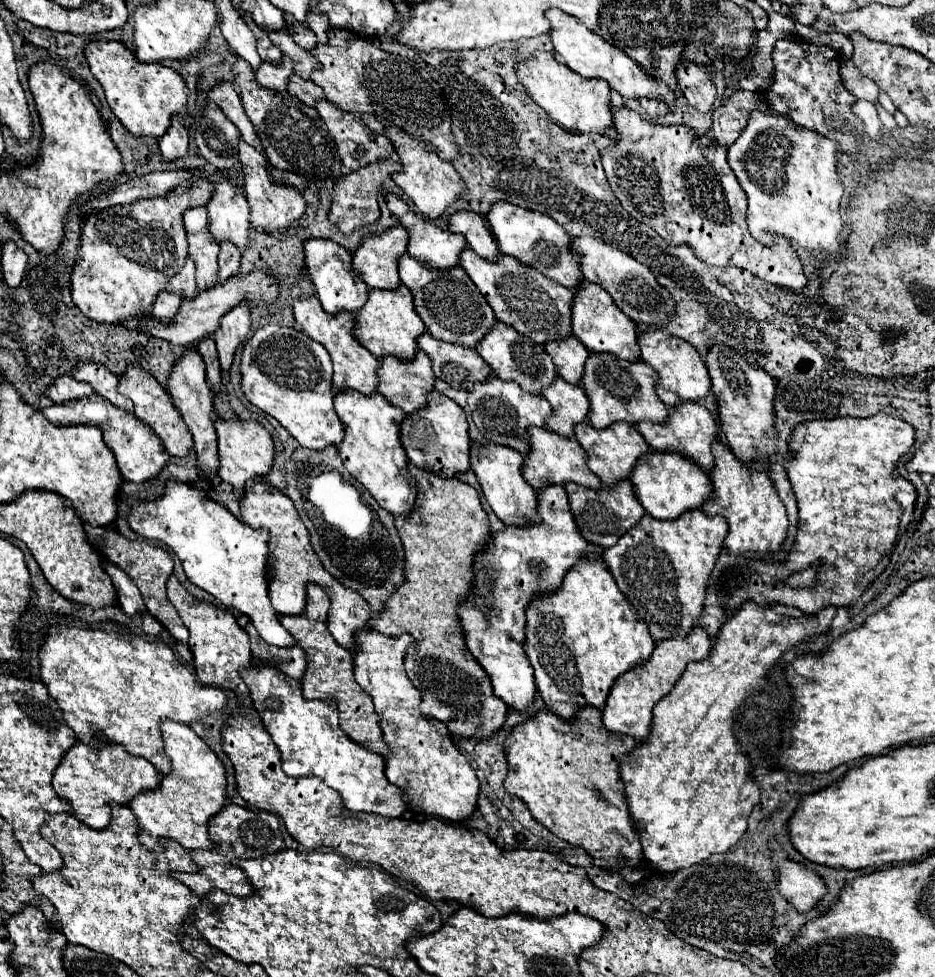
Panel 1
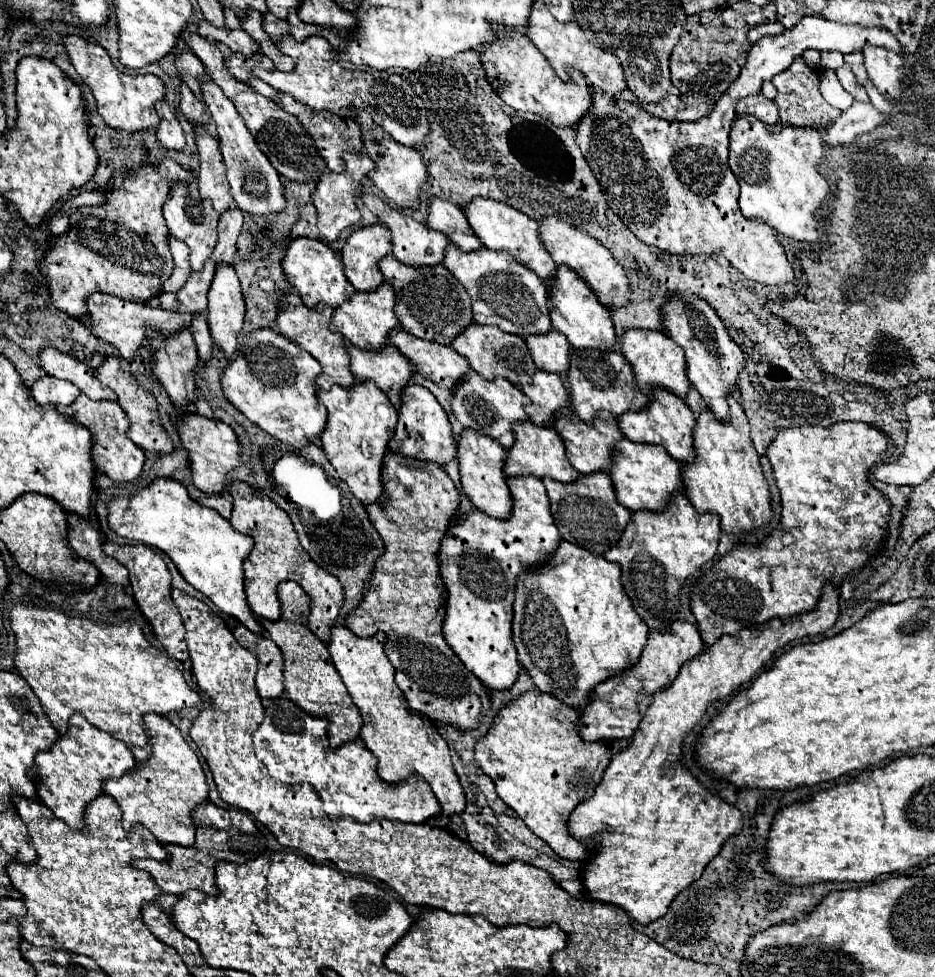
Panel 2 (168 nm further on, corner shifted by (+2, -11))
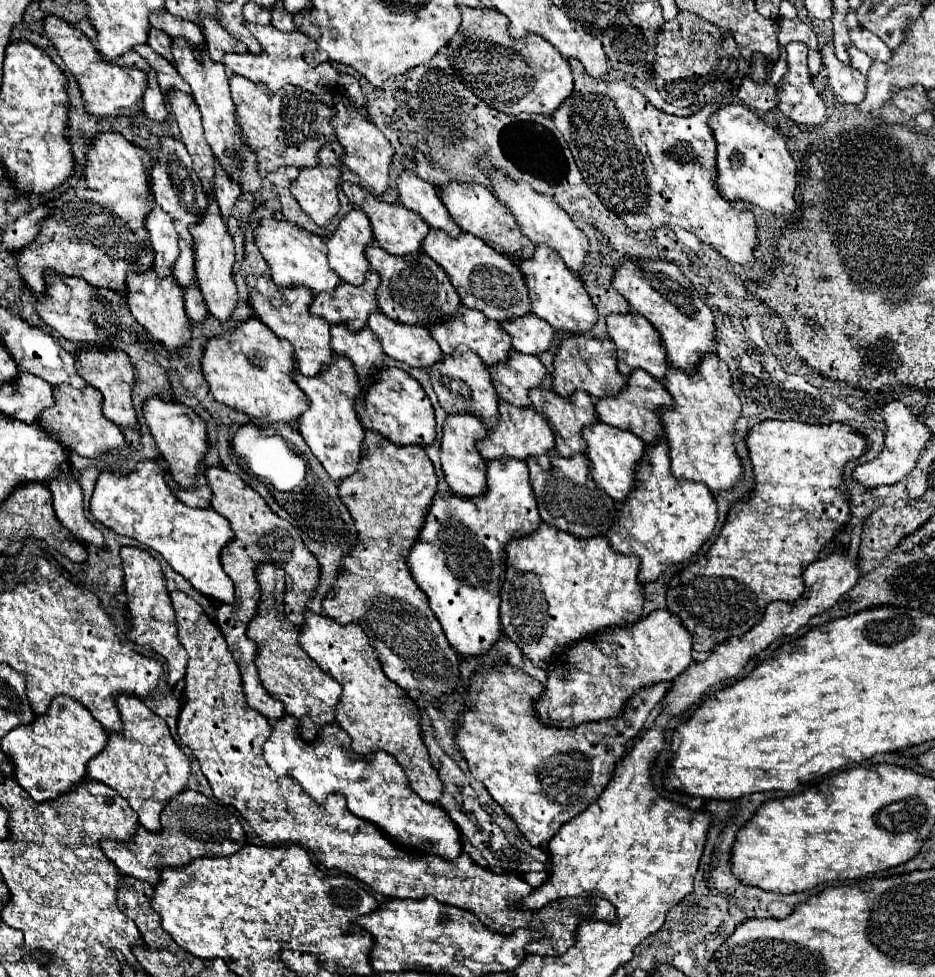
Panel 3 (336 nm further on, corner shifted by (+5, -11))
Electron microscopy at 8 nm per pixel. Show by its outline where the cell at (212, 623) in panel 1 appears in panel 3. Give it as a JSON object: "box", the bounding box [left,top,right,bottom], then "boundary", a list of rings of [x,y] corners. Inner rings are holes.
{"box":[170,590,616,956],"boundary":[[[174,590],[174,592],[170,592],[170,598],[172,598],[172,606],[174,606],[174,612],[176,612],[176,620],[178,620],[178,640],[190,656],[188,666],[186,666],[186,676],[184,676],[184,680],[186,680],[186,688],[184,688],[186,702],[182,706],[180,718],[178,718],[180,742],[184,746],[188,746],[194,752],[194,756],[198,758],[200,768],[202,768],[204,776],[208,778],[208,782],[212,786],[212,794],[220,802],[234,806],[248,820],[248,824],[262,838],[262,842],[266,842],[266,844],[298,842],[306,850],[310,850],[322,866],[338,868],[338,870],[362,880],[364,884],[368,884],[370,888],[380,892],[382,896],[414,898],[414,900],[434,896],[442,904],[460,906],[464,910],[470,910],[472,914],[478,916],[478,920],[486,928],[500,932],[500,934],[512,934],[516,928],[534,928],[534,930],[544,934],[544,940],[532,942],[528,946],[528,952],[538,954],[538,956],[548,956],[548,936],[576,936],[582,920],[612,922],[616,918],[616,908],[610,902],[598,900],[598,898],[592,898],[594,904],[584,902],[580,898],[572,898],[572,900],[564,898],[560,902],[550,902],[550,904],[546,904],[544,908],[538,908],[538,910],[520,908],[522,898],[526,898],[534,890],[522,878],[522,874],[518,874],[518,872],[504,872],[504,874],[490,872],[490,868],[478,866],[466,852],[460,852],[460,856],[454,858],[454,860],[446,860],[438,854],[416,852],[416,850],[404,848],[404,846],[396,844],[388,834],[384,834],[376,824],[354,816],[346,808],[344,796],[330,796],[326,804],[318,804],[302,790],[302,786],[296,780],[278,780],[270,772],[270,768],[266,766],[266,762],[262,758],[262,744],[270,736],[270,724],[260,712],[246,706],[240,668],[238,668],[236,660],[232,658],[232,652],[226,646],[224,634],[208,618],[208,614],[202,610],[202,606],[198,602],[194,602],[190,596]]]}

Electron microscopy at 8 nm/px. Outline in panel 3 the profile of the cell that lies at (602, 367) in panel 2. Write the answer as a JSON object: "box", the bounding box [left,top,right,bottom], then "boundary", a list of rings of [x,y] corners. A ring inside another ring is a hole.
{"box":[554,334,626,400],"boundary":[[[574,334],[558,344],[558,352],[554,356],[554,390],[562,398],[572,398],[574,392],[584,390],[594,400],[600,400],[606,396],[616,396],[624,388],[626,380],[616,368],[616,348],[612,340],[598,340],[586,334]]]}

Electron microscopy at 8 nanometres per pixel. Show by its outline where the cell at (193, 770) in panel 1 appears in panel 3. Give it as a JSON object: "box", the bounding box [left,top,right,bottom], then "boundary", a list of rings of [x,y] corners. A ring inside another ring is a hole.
{"box":[88,696,190,832],"boundary":[[[120,696],[120,718],[124,724],[122,734],[110,734],[108,746],[88,764],[88,778],[114,788],[138,814],[140,824],[150,832],[160,832],[160,812],[170,800],[188,788],[190,758],[174,742],[168,724],[148,710],[140,698]]]}

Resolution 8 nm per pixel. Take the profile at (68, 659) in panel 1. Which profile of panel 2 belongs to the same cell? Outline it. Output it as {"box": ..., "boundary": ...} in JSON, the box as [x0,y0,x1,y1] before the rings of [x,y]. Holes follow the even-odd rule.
{"box":[9,604,201,760],"boundary":[[[19,604],[9,612],[11,630],[15,634],[15,668],[29,682],[31,690],[39,696],[43,712],[57,732],[67,732],[67,720],[71,714],[81,712],[95,728],[109,732],[113,738],[125,742],[135,760],[145,760],[151,752],[149,736],[145,730],[143,714],[157,712],[167,714],[171,710],[193,708],[201,704],[197,692],[193,692],[175,662],[159,648],[149,644],[135,622],[109,624],[91,618],[71,618],[51,608],[37,608]]]}

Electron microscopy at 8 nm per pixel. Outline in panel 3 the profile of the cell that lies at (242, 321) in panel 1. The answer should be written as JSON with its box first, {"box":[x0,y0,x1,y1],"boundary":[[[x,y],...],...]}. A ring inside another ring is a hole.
{"box":[192,198,238,322],"boundary":[[[208,198],[210,206],[206,210],[206,216],[196,224],[192,230],[192,236],[196,240],[194,246],[194,258],[196,258],[196,284],[204,296],[208,312],[218,320],[218,322],[228,322],[238,306],[238,290],[232,278],[232,266],[234,266],[234,242],[232,236],[228,234],[226,222],[222,216],[218,216],[218,206],[214,204],[214,198]]]}

